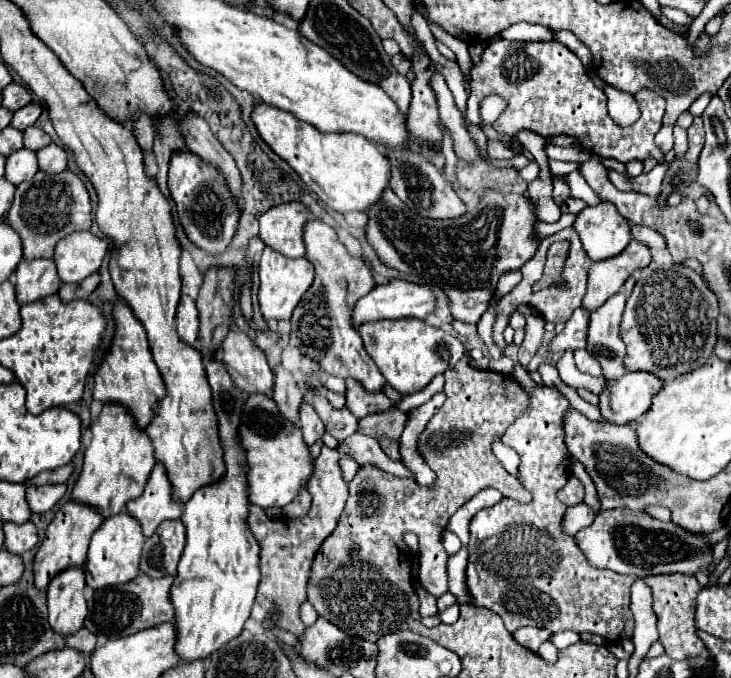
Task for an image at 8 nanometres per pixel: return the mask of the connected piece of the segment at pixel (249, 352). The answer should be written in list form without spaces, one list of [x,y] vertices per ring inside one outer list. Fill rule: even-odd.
[[[228,332],[222,342],[222,358],[234,384],[246,394],[268,394],[274,388],[274,372],[264,352],[244,334]]]

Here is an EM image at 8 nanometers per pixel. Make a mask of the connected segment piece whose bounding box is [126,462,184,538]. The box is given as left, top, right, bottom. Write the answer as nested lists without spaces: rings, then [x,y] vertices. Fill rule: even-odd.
[[[160,462],[154,466],[142,496],[126,504],[128,514],[132,514],[140,524],[146,538],[150,538],[162,520],[174,520],[182,514],[182,502],[172,496],[172,482],[168,482],[168,472]]]

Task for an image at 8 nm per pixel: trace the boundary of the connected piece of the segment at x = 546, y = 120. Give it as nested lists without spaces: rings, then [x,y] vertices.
[[[504,38],[492,40],[482,54],[482,62],[472,68],[472,92],[466,110],[466,118],[472,124],[482,122],[480,104],[482,98],[490,94],[498,94],[506,100],[506,110],[492,124],[496,132],[512,136],[524,128],[542,136],[560,132],[584,140],[580,144],[602,158],[628,162],[632,158],[646,160],[648,156],[654,156],[658,162],[664,160],[664,154],[654,144],[654,134],[662,126],[664,98],[652,90],[640,90],[636,94],[642,112],[638,122],[630,128],[614,124],[606,110],[606,94],[594,86],[578,56],[558,40],[526,44],[512,44]]]

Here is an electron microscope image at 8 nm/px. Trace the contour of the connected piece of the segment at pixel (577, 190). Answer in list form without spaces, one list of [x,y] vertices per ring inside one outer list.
[[[580,170],[570,172],[570,176],[568,176],[566,180],[568,180],[570,192],[572,192],[574,198],[582,198],[586,204],[596,204],[596,202],[600,202],[600,198],[594,194],[594,190],[586,184],[584,176],[580,174]]]

